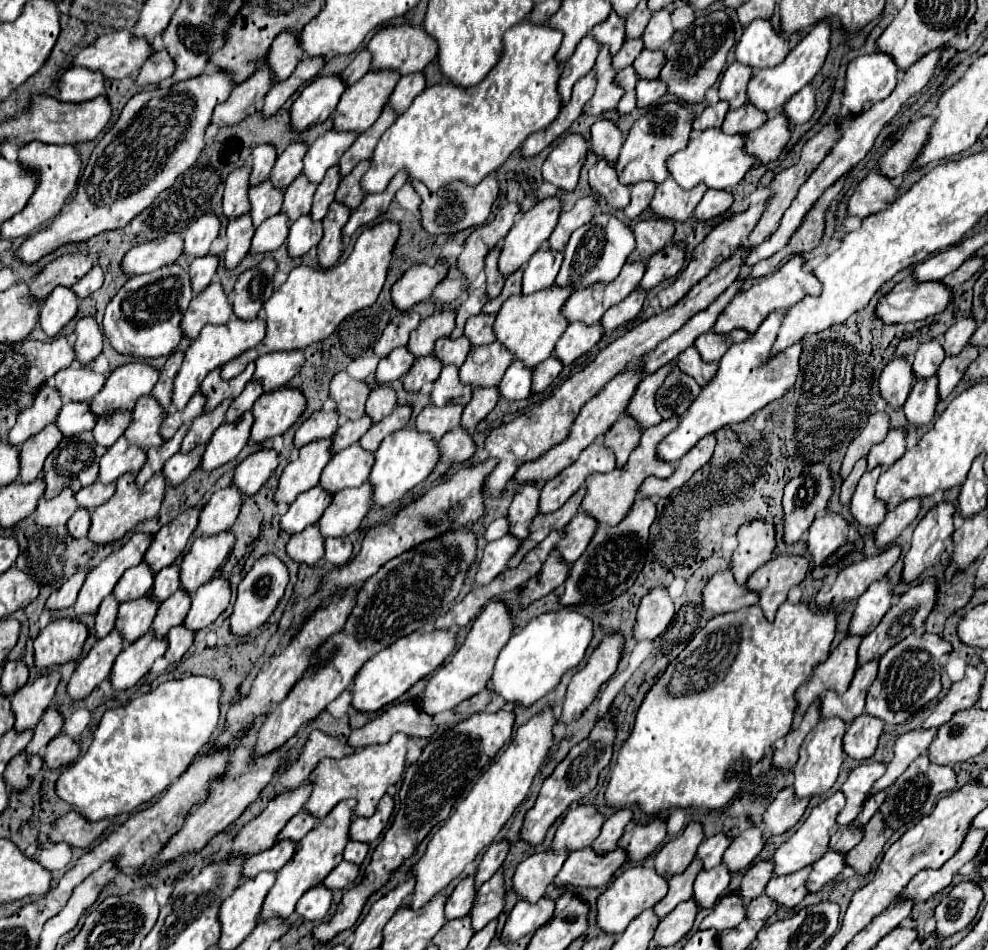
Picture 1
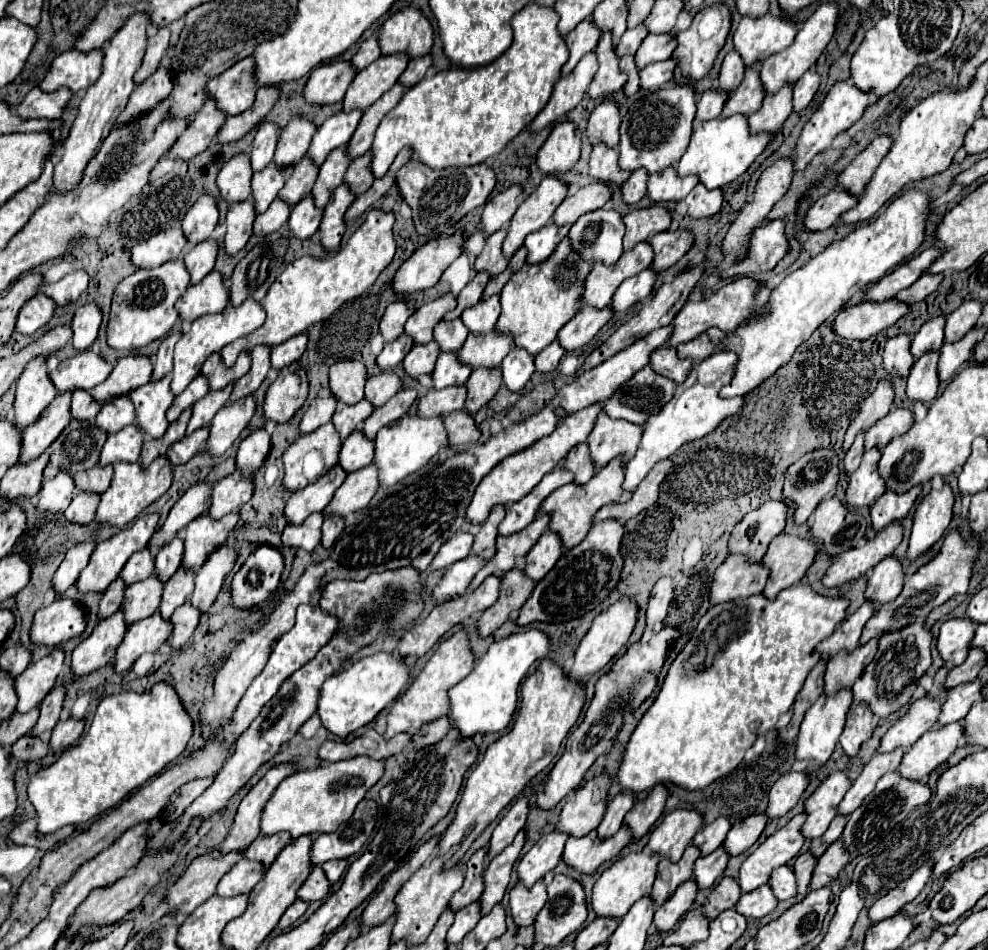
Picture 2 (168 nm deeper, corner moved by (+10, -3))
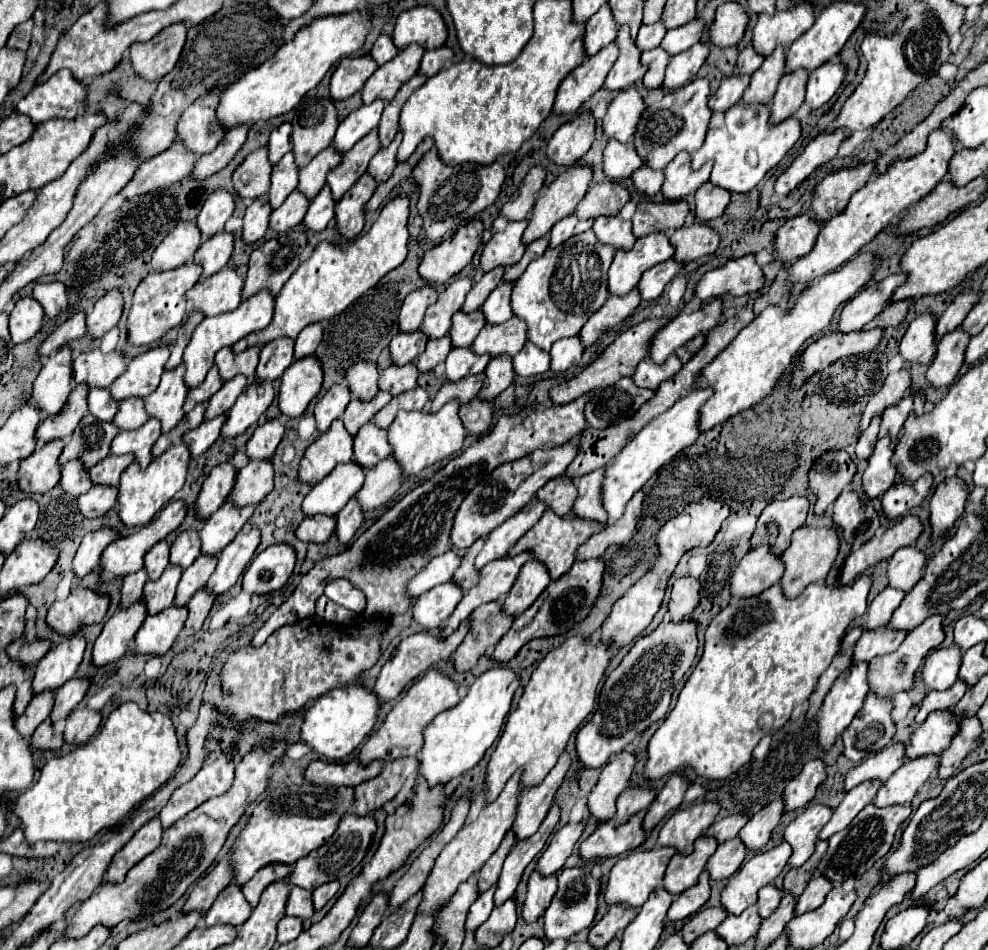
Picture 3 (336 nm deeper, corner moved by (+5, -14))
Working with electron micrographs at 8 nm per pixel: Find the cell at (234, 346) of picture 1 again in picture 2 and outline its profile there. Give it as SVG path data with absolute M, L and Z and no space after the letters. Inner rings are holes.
M244 300L240 306L228 306L218 314L208 314L208 316L200 316L198 320L194 320L188 328L188 332L182 334L182 338L176 342L174 348L174 378L172 378L172 392L178 394L182 392L198 374L200 368L204 364L204 360L212 354L212 352L220 352L226 344L234 342L236 338L242 338L250 332L254 332L256 328L260 328L260 324L264 322L266 312L262 310L260 302L254 300Z

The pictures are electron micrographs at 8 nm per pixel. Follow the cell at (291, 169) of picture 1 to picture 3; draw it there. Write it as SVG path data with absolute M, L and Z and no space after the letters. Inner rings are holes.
M307 95L293 115L293 155L297 167L305 167L315 155L331 145L337 129L337 111L331 99Z

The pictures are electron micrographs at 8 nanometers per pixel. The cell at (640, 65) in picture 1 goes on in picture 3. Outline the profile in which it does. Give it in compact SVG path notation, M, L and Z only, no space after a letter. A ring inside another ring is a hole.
M695 19L695 21L687 23L685 27L667 31L667 35L663 37L663 43L659 47L663 47L663 51L667 51L667 55L673 57L673 55L679 55L679 53L687 51L689 47L693 47L699 41L701 33L703 33L703 21Z

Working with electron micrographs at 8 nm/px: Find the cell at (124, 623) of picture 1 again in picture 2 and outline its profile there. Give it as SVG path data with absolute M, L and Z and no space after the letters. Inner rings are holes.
M156 576L130 584L126 588L126 596L124 596L124 602L120 608L124 612L126 622L132 624L134 620L142 620L142 618L154 614L162 600L162 588L164 588L164 584Z

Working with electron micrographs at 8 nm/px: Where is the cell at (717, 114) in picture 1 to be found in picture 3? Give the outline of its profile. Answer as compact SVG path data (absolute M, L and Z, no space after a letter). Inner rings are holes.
M731 75L729 79L721 81L721 87L717 89L715 95L711 95L709 99L709 109L715 113L725 113L727 109L731 109L743 95L743 91L747 89L749 77L739 77L739 75Z

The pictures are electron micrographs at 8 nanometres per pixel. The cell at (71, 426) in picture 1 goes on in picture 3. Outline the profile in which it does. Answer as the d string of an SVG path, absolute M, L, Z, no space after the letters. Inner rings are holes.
M93 387L87 395L87 403L89 403L89 413L95 415L97 419L101 421L113 421L115 413L117 413L117 407L119 403L111 399L109 395L109 389L99 389L99 387Z

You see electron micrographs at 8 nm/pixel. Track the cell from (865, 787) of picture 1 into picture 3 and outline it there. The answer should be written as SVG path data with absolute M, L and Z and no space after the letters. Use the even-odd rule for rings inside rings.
M811 805L785 829L783 837L793 847L793 855L789 857L789 867L799 867L815 853L819 831L827 823L827 819L831 819L831 811L835 809L827 805Z

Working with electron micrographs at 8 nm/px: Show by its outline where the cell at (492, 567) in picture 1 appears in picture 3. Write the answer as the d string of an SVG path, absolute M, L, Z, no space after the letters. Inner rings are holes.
M443 583L433 587L431 591L417 597L415 605L411 607L413 619L423 629L437 629L439 625L447 623L451 617L451 611L459 605L459 599L463 597L463 589L457 583Z

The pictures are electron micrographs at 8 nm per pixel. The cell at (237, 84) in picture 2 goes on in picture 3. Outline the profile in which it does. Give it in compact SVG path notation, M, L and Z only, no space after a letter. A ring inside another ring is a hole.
M223 91L199 97L185 109L177 123L177 141L183 141L197 155L213 151L225 135L225 131L215 127L215 103L219 103L219 95L223 95Z

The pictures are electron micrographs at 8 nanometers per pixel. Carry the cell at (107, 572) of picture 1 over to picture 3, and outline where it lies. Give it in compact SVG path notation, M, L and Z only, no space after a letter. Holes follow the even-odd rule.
M173 501L173 503L169 503L169 505L159 513L159 517L155 517L149 525L141 527L139 531L135 531L135 533L129 535L129 537L119 537L115 543L111 543L111 545L103 551L103 555L101 555L101 583L107 583L107 581L113 581L113 579L125 577L125 575L129 575L131 571L143 569L143 555L145 555L155 543L159 543L159 541L165 539L171 531L175 531L175 529L181 525L183 517L185 517L185 505L183 505L183 501Z

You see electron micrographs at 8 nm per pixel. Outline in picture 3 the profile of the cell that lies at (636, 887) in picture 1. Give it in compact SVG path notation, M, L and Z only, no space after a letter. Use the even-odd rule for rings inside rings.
M661 847L661 849L641 851L641 853L629 853L629 855L621 857L609 873L607 889L605 889L605 903L639 909L643 905L643 899L647 899L647 895L651 895L651 891L655 891L655 887L659 887L663 883L667 863L673 855L675 855L673 847Z

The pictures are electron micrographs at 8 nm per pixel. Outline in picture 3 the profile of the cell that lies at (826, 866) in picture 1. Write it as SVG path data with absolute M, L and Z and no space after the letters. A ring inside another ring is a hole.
M773 883L759 889L759 901L757 901L759 903L759 915L767 919L773 911L777 911L781 899L783 899L783 889L777 889Z

